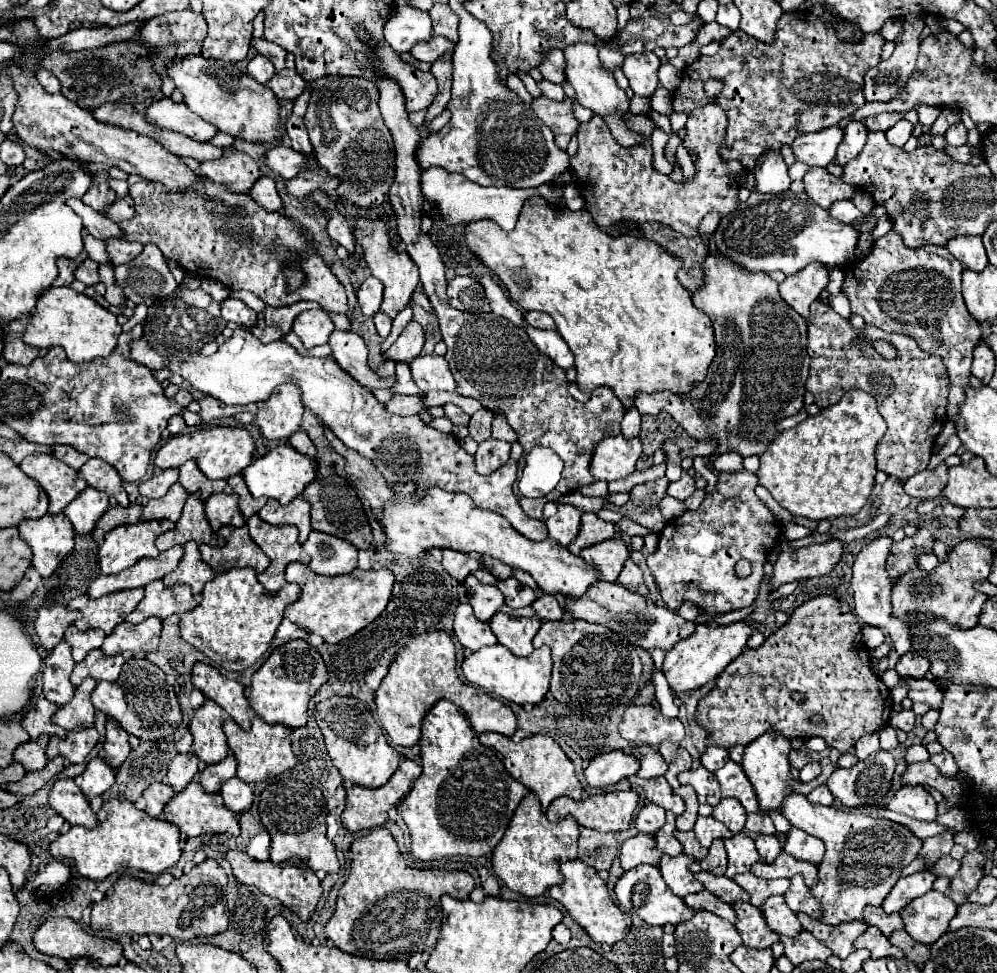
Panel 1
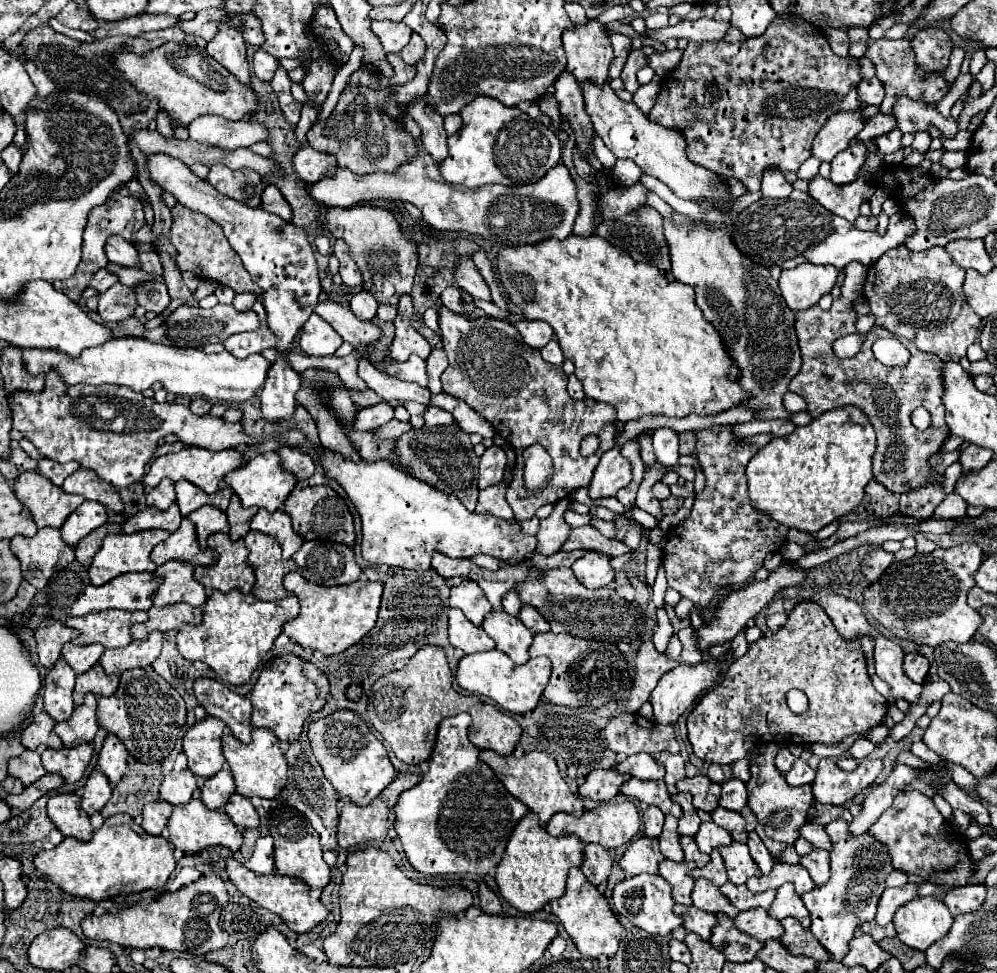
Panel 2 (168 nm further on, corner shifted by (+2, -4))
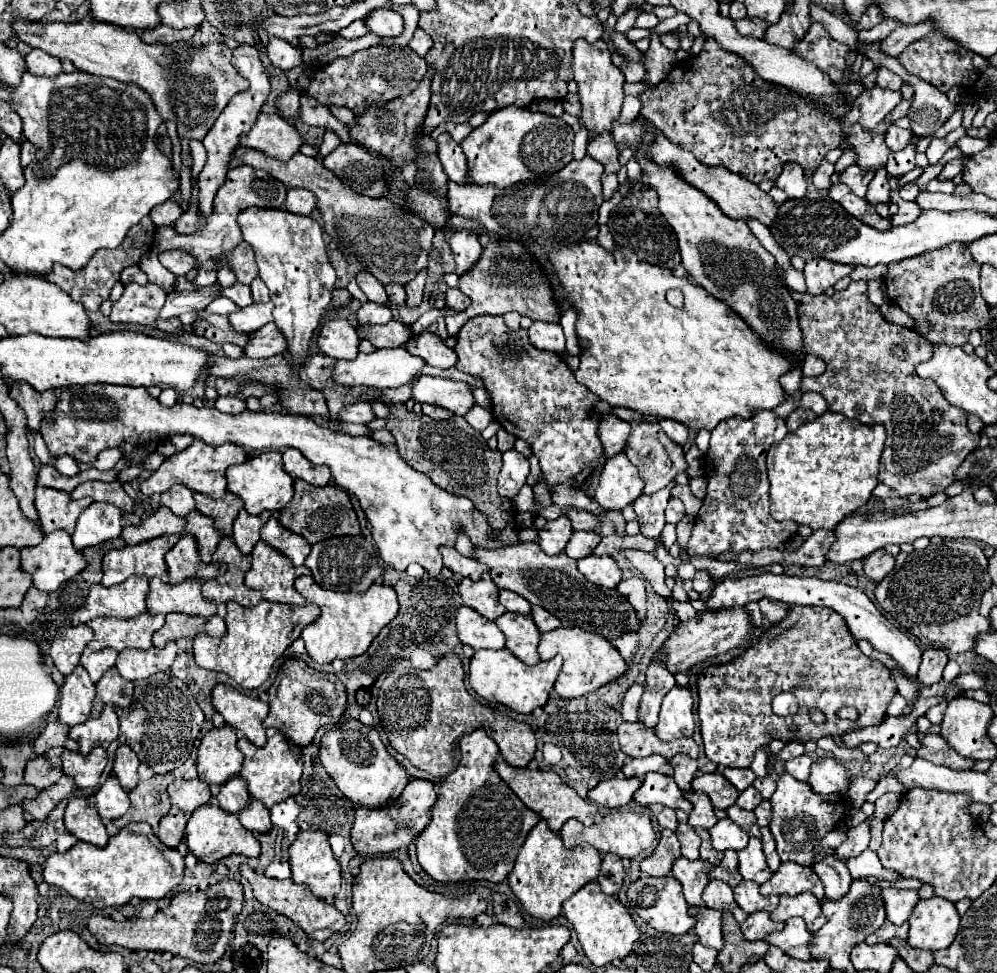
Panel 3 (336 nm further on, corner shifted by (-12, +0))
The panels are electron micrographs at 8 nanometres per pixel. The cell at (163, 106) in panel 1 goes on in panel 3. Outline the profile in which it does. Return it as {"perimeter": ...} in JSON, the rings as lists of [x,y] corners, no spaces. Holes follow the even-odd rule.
{"perimeter":[[[259,114],[253,128],[239,138],[239,144],[275,156],[279,160],[289,160],[299,152],[303,144],[299,132],[277,114]]]}

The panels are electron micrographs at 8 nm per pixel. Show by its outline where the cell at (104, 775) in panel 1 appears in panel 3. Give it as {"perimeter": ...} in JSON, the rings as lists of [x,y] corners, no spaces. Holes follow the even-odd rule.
{"perimeter":[[[115,776],[107,778],[107,782],[95,792],[95,808],[105,822],[115,820],[127,812],[129,796]]]}

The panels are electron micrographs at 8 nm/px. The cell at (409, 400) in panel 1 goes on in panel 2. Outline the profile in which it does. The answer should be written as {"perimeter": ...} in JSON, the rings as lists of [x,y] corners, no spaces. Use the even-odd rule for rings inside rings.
{"perimeter":[[[381,402],[375,406],[359,408],[357,418],[353,420],[353,426],[357,430],[375,430],[375,428],[387,424],[391,418],[393,418],[393,408],[387,402]]]}

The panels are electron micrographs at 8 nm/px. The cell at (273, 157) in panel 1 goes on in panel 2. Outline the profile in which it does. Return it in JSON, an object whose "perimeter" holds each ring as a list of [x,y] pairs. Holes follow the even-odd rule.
{"perimeter":[[[305,144],[293,158],[293,166],[297,176],[307,182],[307,184],[315,184],[317,180],[321,180],[323,176],[333,176],[337,170],[337,158],[333,158],[331,154],[313,150],[309,144]]]}

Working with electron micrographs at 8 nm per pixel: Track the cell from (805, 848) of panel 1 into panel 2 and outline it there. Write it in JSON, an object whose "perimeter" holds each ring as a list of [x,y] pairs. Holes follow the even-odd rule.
{"perimeter":[[[815,848],[811,854],[801,858],[801,866],[807,868],[815,886],[823,886],[825,882],[829,882],[829,854],[825,850]]]}

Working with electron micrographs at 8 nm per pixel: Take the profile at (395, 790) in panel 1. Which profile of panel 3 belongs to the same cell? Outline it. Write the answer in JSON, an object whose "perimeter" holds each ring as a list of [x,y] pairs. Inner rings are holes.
{"perimeter":[[[413,778],[405,786],[401,796],[395,802],[391,802],[391,806],[383,806],[383,808],[361,806],[361,808],[357,808],[355,822],[351,828],[353,848],[361,856],[375,856],[375,854],[389,854],[393,850],[409,846],[411,840],[415,836],[419,836],[423,832],[423,828],[427,826],[427,822],[431,818],[431,806],[435,804],[435,800],[437,800],[437,792],[435,792],[433,782]]]}

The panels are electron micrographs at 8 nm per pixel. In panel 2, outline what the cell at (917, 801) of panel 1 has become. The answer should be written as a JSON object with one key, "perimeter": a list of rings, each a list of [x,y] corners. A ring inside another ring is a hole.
{"perimeter":[[[923,792],[897,794],[893,804],[869,828],[869,834],[887,848],[891,866],[895,870],[905,874],[917,874],[925,882],[937,884],[939,890],[967,886],[977,870],[977,862],[969,858],[967,842],[962,842],[964,837],[951,826],[947,826],[945,818],[939,814],[933,800]]]}

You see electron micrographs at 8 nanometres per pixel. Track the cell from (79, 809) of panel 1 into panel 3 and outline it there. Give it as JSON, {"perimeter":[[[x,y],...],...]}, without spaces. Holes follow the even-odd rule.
{"perimeter":[[[71,798],[65,808],[65,826],[79,840],[89,842],[93,846],[107,844],[107,830],[103,820],[99,818],[95,806],[85,798]]]}

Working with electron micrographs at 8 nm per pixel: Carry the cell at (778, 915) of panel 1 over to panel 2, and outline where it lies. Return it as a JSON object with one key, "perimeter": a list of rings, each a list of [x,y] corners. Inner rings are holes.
{"perimeter":[[[761,908],[739,912],[739,916],[733,922],[735,922],[737,930],[743,930],[745,934],[749,934],[751,938],[757,938],[761,942],[767,942],[771,938],[781,938],[781,934],[783,934],[781,922],[775,918],[769,918],[767,910],[761,910]]]}

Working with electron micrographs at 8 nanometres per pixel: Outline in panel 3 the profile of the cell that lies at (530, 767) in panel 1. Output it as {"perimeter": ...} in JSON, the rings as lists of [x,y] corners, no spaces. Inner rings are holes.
{"perimeter":[[[499,758],[495,762],[495,770],[497,774],[509,784],[509,788],[521,798],[523,804],[527,804],[527,808],[535,810],[541,818],[545,818],[549,824],[551,824],[551,830],[553,832],[559,832],[561,826],[569,820],[569,818],[577,818],[581,820],[583,824],[593,824],[595,818],[597,818],[597,804],[595,802],[589,802],[585,798],[581,798],[567,782],[561,780],[561,776],[553,770],[531,770],[531,768],[517,768],[517,766],[511,766],[507,764],[503,758]]]}

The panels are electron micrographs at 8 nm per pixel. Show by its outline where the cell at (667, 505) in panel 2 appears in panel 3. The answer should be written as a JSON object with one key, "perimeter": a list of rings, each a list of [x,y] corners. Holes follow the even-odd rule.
{"perimeter":[[[671,498],[671,500],[669,500],[669,506],[667,506],[667,510],[665,510],[665,516],[667,516],[667,522],[677,524],[677,522],[685,516],[685,506],[683,506],[683,502],[681,502],[679,498]]]}

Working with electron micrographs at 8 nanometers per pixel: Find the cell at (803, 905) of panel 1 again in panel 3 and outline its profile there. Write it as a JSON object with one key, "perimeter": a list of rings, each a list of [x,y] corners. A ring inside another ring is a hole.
{"perimeter":[[[811,892],[797,894],[797,896],[783,894],[777,910],[771,912],[771,918],[779,920],[779,922],[785,922],[785,920],[789,920],[793,916],[803,918],[813,932],[819,930],[825,924],[825,916],[821,912],[821,902]]]}

